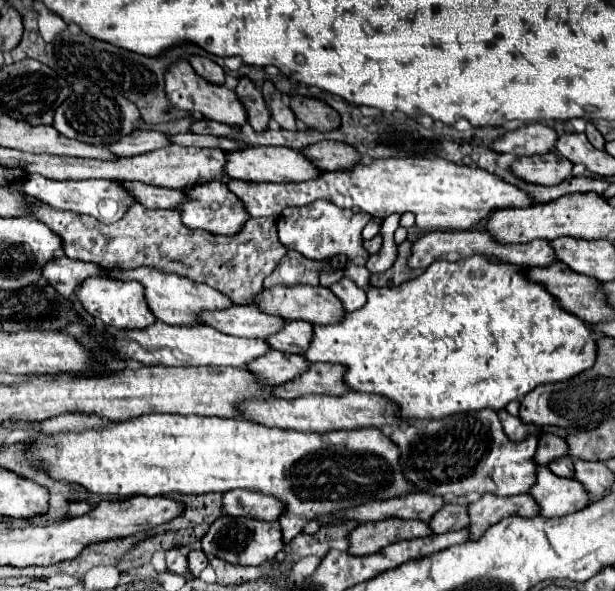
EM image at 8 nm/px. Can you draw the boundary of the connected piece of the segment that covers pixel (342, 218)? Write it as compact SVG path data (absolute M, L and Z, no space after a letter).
M317 200L309 206L289 206L281 212L277 218L277 230L279 230L279 240L285 244L289 250L297 250L307 258L313 260L323 260L331 258L335 254L344 254L351 264L365 266L369 252L363 247L361 240L361 230L365 224L373 220L371 214L365 212L353 212L353 210L341 210L327 200Z

